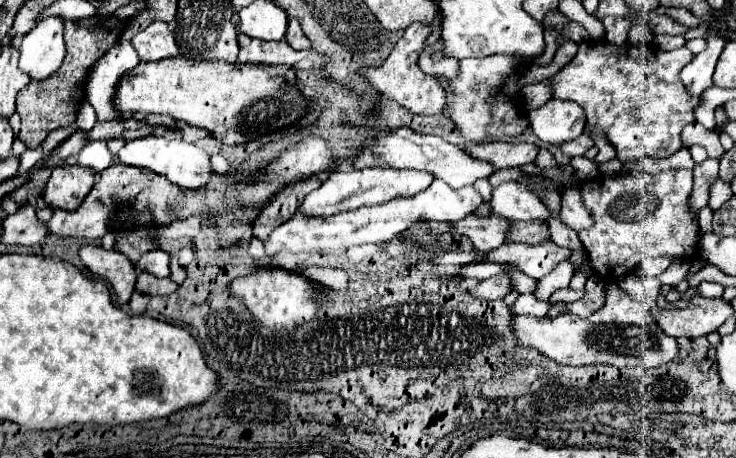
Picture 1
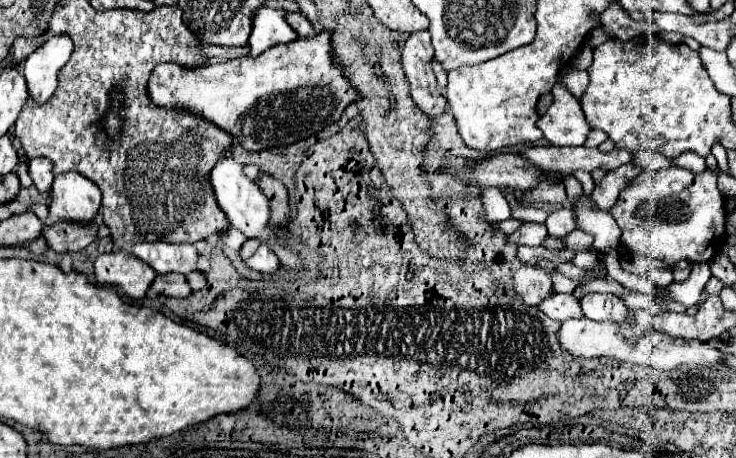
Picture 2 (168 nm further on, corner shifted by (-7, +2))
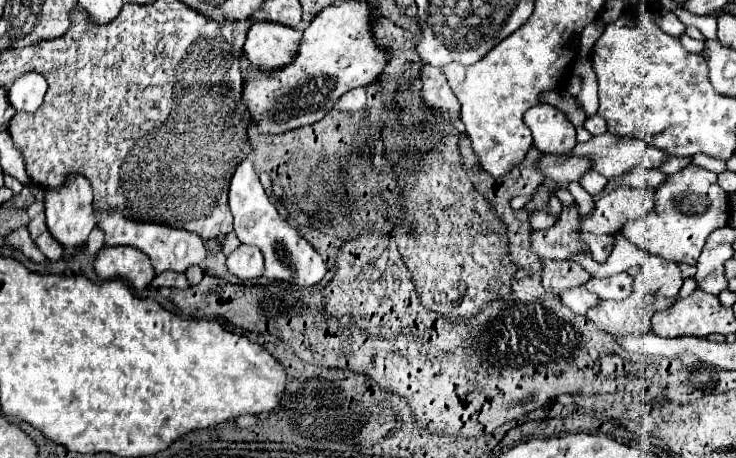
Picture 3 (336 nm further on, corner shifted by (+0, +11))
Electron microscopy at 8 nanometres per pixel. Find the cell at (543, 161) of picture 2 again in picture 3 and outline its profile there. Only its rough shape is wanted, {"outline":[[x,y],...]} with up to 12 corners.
{"outline":[[601,134],[567,156],[603,176],[659,168],[665,154],[643,140]]}

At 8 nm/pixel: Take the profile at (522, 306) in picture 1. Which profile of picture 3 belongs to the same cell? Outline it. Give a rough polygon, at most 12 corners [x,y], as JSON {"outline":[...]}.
{"outline":[[583,288],[563,290],[561,302],[575,314],[599,302]]}

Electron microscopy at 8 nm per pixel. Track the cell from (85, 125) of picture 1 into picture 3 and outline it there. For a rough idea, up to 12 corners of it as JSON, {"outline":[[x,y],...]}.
{"outline":[[251,160],[229,186],[237,238],[265,256],[265,278],[313,286],[323,258],[281,220]]}

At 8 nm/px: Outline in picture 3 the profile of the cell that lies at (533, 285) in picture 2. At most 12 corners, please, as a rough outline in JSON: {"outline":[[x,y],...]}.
{"outline":[[541,260],[541,284],[559,294],[591,274],[569,260]]}

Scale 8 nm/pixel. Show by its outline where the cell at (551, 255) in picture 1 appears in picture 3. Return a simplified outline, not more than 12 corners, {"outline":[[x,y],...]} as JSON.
{"outline":[[653,188],[595,196],[583,232],[615,234],[653,208]]}

